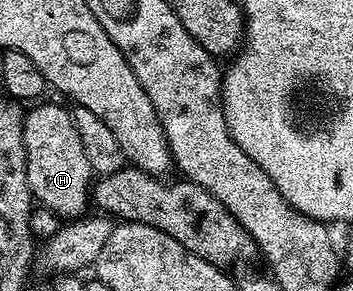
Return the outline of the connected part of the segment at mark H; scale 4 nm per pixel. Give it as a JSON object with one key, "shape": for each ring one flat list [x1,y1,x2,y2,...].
{"shape":[[38,103,33,106,34,109,25,114,22,118,24,123,24,147,26,148,26,170,28,171,28,183,30,184,30,192,32,194,33,200,38,201,46,209,51,209,54,213,59,213,60,216,66,217,62,219,78,219,87,212,86,204,89,206,92,201,92,170,90,164,88,163,88,155,84,155,84,143,80,143,80,135,76,131,74,126,74,118,72,116,71,110,69,108,65,109,62,103]]}

